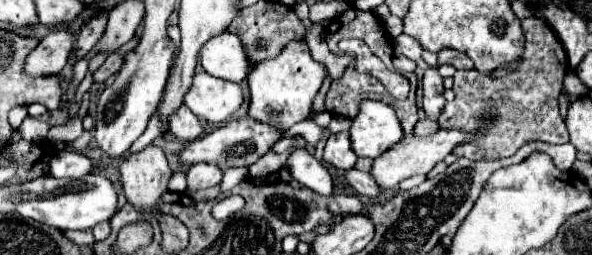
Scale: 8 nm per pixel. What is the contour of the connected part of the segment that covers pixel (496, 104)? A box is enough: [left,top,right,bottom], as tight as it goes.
[437,17,569,159]

